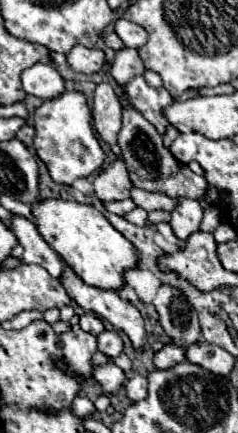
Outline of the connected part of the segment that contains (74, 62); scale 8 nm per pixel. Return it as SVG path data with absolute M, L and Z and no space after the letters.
M74 46L66 54L66 62L74 72L82 74L92 74L98 72L104 64L104 54L96 48L86 48L86 46Z

